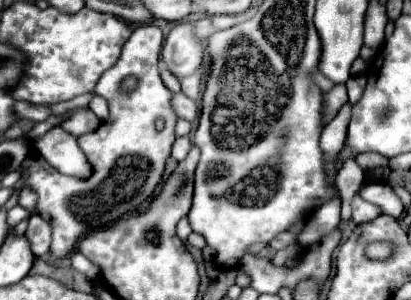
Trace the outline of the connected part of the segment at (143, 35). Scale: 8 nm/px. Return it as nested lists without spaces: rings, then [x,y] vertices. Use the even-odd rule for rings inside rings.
[[[142,24],[134,28],[132,36],[122,48],[118,62],[102,74],[94,92],[104,97],[110,105],[110,122],[102,122],[94,132],[82,134],[78,146],[92,164],[92,176],[78,180],[56,172],[42,158],[28,158],[20,170],[28,172],[24,188],[36,192],[36,214],[52,226],[50,254],[54,258],[66,258],[72,254],[74,244],[94,228],[112,226],[126,214],[138,212],[144,202],[150,202],[156,186],[164,176],[166,160],[174,144],[176,114],[170,106],[170,90],[162,86],[158,74],[158,56],[163,43],[163,33],[154,24]],[[134,76],[138,80],[132,92],[122,90],[124,78]],[[164,118],[164,130],[154,130],[154,120]]]

